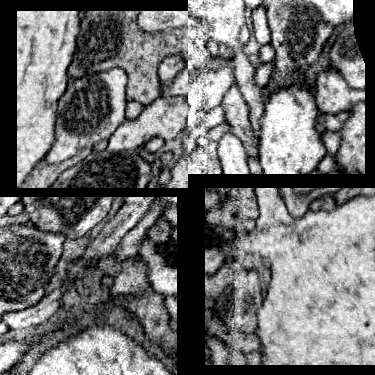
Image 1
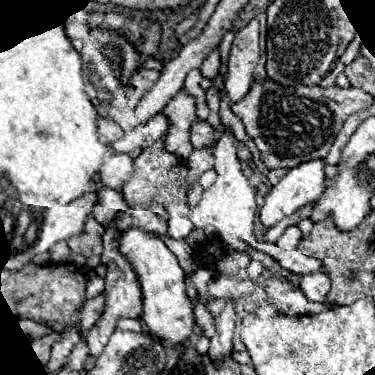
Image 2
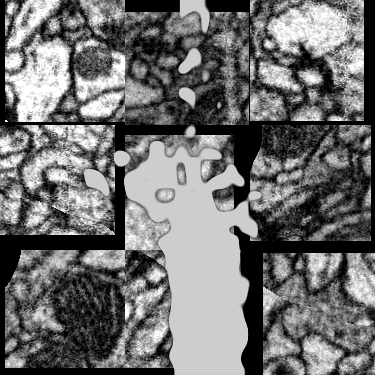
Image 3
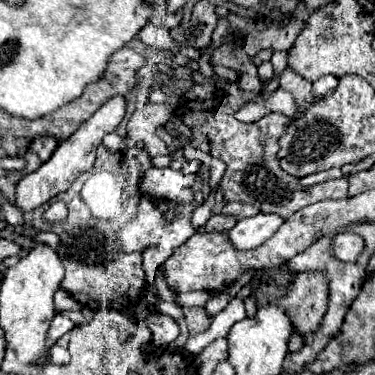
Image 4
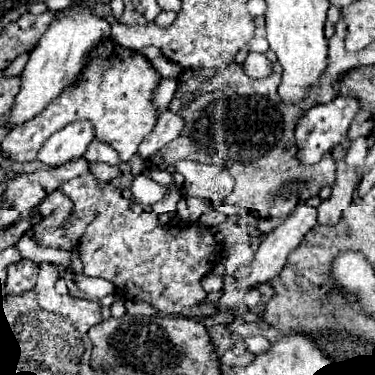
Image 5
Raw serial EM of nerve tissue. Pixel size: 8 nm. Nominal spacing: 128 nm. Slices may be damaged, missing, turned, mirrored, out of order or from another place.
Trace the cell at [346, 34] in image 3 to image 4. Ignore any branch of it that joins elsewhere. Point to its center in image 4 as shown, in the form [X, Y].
[147, 227]

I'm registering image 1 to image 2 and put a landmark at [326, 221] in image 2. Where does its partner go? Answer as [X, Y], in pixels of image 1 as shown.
[121, 93]

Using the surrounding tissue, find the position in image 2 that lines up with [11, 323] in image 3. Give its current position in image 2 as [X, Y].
[359, 70]

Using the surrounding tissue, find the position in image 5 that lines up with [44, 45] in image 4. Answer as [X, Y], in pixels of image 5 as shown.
[336, 309]

